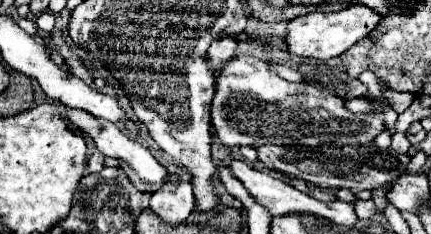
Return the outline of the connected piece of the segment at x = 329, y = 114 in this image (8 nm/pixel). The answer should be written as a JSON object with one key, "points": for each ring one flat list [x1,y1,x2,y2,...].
{"points":[[238,54,230,58,216,80,216,92,212,98,212,126,226,146,262,146,262,144,302,144,302,146,342,146,342,144,366,144,372,142,384,130,384,116,380,102,374,100,374,114,352,114,344,108,342,98,328,94,326,90,312,84,292,84,280,78,266,60,260,60,250,54]]}

